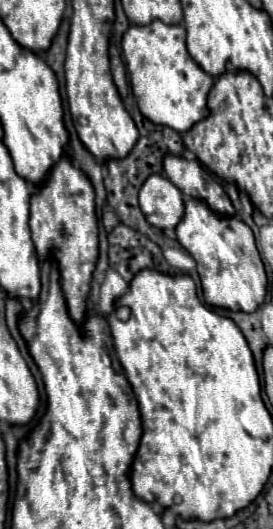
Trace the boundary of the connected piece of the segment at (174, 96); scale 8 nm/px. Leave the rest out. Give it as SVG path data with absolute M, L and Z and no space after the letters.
M153 20L147 26L131 26L123 34L123 60L135 102L153 124L187 132L193 124L207 118L207 94L213 78L201 70L185 48L185 28Z

